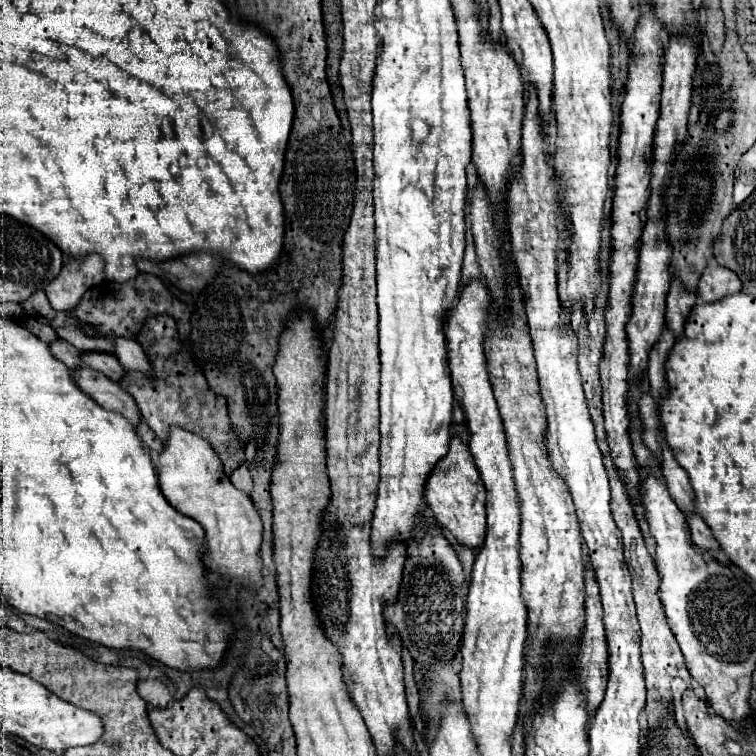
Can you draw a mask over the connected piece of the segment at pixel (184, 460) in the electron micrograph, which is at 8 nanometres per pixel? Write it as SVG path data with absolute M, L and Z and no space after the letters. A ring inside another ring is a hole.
M178 426L170 428L170 436L156 464L156 476L164 498L178 512L200 522L206 530L206 568L220 572L228 580L238 580L258 588L262 570L262 520L252 504L252 498L238 490L224 474L222 462L218 460L218 454L210 448L210 444Z

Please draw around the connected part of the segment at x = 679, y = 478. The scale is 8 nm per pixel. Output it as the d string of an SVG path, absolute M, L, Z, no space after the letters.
M666 442L662 444L662 456L664 456L664 462L662 462L662 474L666 478L666 484L668 484L668 492L672 496L672 500L678 504L678 508L686 514L694 514L694 492L692 492L692 486L688 482L688 474L678 466L678 462L674 460L670 448L666 446Z

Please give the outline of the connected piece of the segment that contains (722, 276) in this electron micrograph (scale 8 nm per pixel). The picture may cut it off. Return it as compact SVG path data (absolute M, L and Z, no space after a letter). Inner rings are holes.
M712 264L702 272L700 282L698 282L698 296L704 302L714 302L714 300L722 300L730 294L738 294L742 290L742 282L740 278L730 272L724 266L714 266Z

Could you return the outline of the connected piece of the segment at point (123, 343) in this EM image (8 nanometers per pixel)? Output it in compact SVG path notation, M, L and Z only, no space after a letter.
M118 340L118 344L114 344L114 354L124 370L150 372L150 364L146 360L146 354L138 346L136 340Z

